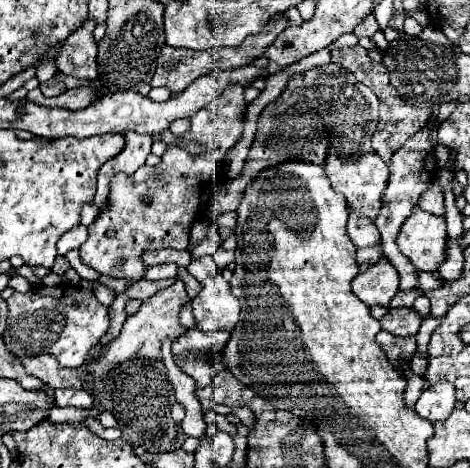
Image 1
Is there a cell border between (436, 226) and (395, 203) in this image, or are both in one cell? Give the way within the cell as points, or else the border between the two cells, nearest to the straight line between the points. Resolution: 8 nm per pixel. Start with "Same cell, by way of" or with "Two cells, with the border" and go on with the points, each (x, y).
Two cells, with the border (418, 206), (412, 209), (409, 217), (405, 218), (395, 240), (397, 248), (400, 248), (400, 251), (418, 271)

